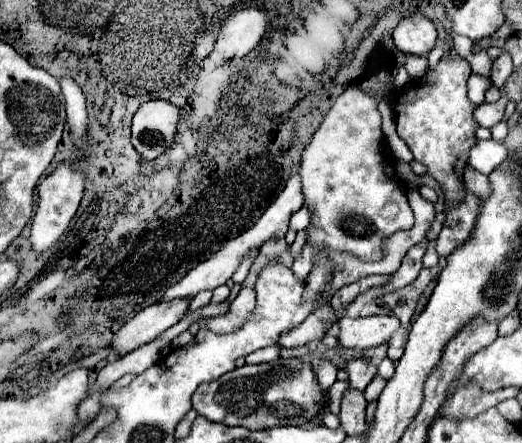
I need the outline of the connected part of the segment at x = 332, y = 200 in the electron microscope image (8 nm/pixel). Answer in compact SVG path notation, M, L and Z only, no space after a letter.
M349 85L329 109L301 157L299 175L305 203L311 209L307 241L325 245L315 255L313 269L307 277L305 299L317 299L319 293L329 291L331 265L327 251L347 251L361 261L381 261L385 239L413 227L413 211L407 203L405 185L397 177L395 161L383 145L377 101L357 85Z

